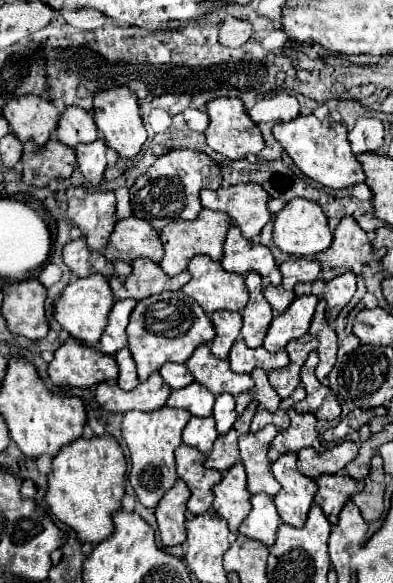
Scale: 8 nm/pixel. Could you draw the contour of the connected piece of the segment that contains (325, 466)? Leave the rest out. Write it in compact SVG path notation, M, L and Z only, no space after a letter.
M350 440L318 454L314 448L304 448L298 452L298 470L308 478L318 478L320 474L338 474L348 462L358 456L358 446Z

